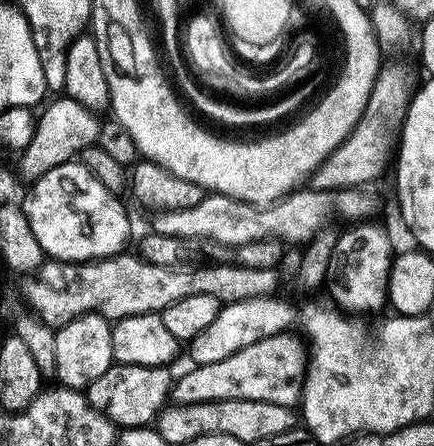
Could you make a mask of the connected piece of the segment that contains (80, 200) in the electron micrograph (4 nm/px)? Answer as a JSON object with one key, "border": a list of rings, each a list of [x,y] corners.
{"border":[[[74,160],[51,168],[51,172],[28,187],[29,195],[23,201],[27,224],[31,224],[35,240],[39,240],[50,259],[61,262],[92,262],[112,258],[126,249],[125,241],[129,238],[129,214],[124,204],[87,167],[79,163]]]}

